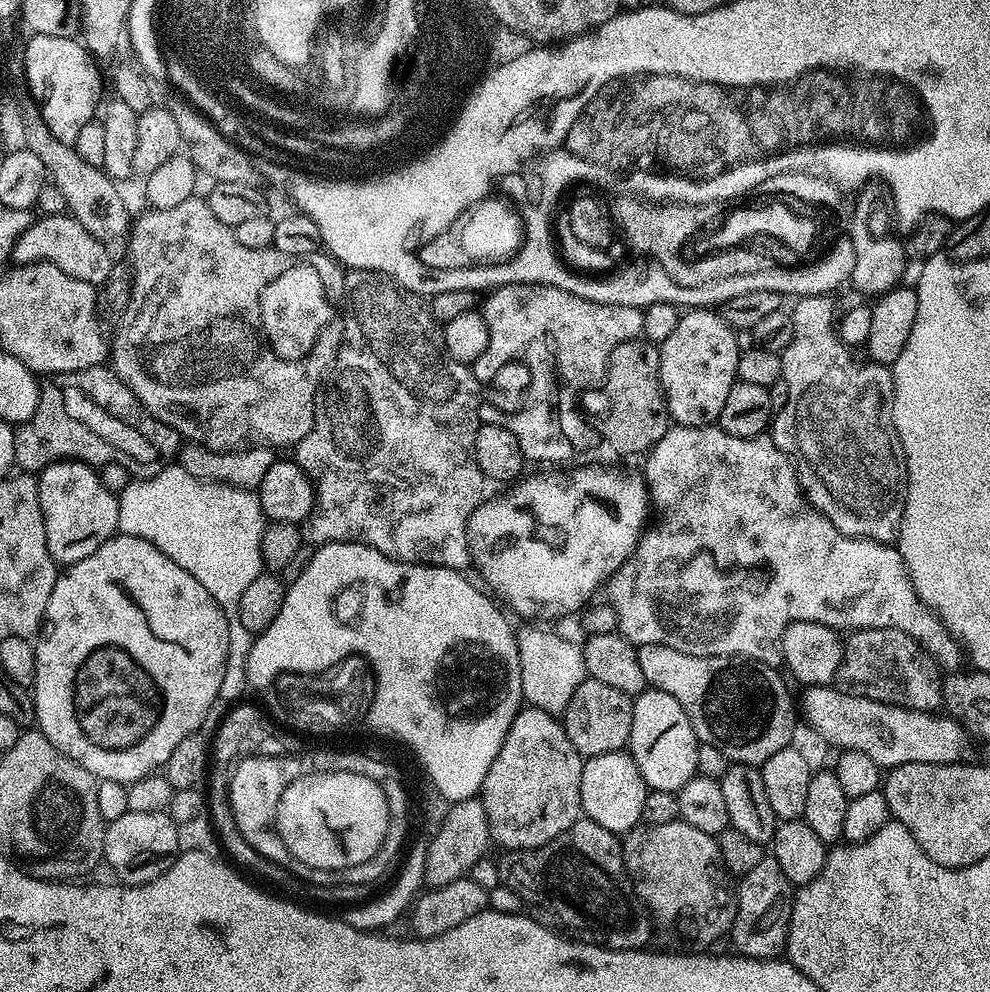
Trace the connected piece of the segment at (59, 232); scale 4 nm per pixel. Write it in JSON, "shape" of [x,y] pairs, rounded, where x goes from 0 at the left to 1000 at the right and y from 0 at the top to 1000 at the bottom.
{"shape":[[[71,216],[60,218],[41,217],[33,221],[32,227],[20,237],[18,244],[12,249],[11,261],[17,262],[17,267],[26,266],[57,266],[67,276],[79,280],[83,284],[103,288],[107,280],[111,280],[111,272],[115,259],[109,255],[110,247],[104,242],[95,240],[91,232],[87,232]]]}

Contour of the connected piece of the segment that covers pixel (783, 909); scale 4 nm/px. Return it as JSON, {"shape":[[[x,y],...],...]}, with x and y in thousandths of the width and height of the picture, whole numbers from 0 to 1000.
{"shape":[[[778,861],[758,877],[758,881],[746,884],[742,896],[743,924],[739,927],[737,948],[743,951],[742,959],[760,968],[779,968],[793,959],[796,951],[796,934],[800,924],[802,892],[790,881],[790,873]]]}

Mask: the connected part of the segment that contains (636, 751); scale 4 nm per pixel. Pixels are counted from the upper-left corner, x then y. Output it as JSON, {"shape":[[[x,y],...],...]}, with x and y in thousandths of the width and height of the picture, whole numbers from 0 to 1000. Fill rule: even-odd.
{"shape":[[[656,692],[639,705],[638,735],[634,750],[656,795],[684,799],[704,781],[705,747],[701,732],[697,732],[697,724],[693,724],[693,716],[689,716],[685,704],[677,704],[677,700],[667,694]]]}

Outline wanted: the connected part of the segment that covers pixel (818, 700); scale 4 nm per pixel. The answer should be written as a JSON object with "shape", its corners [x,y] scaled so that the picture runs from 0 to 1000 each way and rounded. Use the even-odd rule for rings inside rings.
{"shape":[[[816,692],[811,695],[812,698],[812,714],[810,710],[810,720],[816,724],[816,730],[833,746],[836,750],[841,750],[844,756],[871,756],[871,760],[876,760],[879,764],[883,764],[883,768],[889,770],[890,775],[900,776],[911,772],[912,770],[918,770],[919,768],[935,768],[936,770],[968,770],[975,765],[974,762],[978,758],[978,744],[980,744],[980,738],[973,730],[968,726],[963,726],[961,722],[957,720],[946,720],[945,718],[928,718],[922,714],[908,714],[902,710],[892,710],[891,708],[883,708],[879,704],[867,704],[866,702],[860,702],[854,698],[849,698],[847,694],[843,692]]]}

